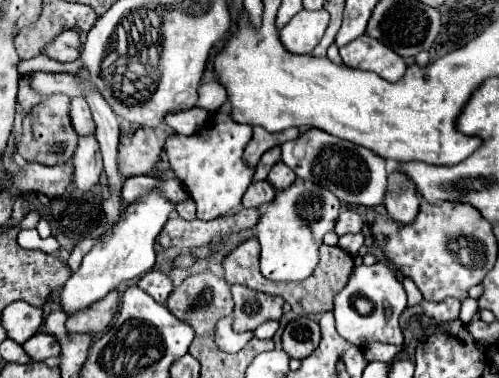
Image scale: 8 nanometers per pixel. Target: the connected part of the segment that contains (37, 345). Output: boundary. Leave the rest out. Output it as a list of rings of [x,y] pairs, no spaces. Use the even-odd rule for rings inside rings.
[[[36,333],[36,337],[30,337],[22,347],[32,361],[46,361],[48,357],[60,355],[58,341],[52,335],[44,335],[44,333]]]

